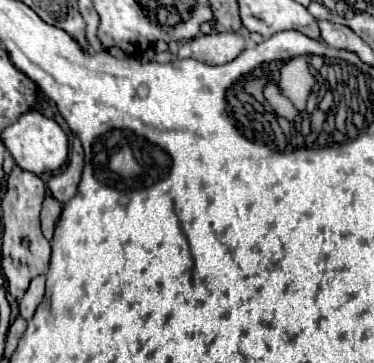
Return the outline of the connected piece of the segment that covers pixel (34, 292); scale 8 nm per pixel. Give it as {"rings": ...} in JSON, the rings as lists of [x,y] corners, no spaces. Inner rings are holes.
{"rings":[[[37,276],[37,278],[31,280],[31,286],[29,286],[27,294],[19,302],[19,312],[25,320],[33,318],[33,314],[35,314],[37,306],[41,304],[43,296],[45,296],[45,276]]]}

